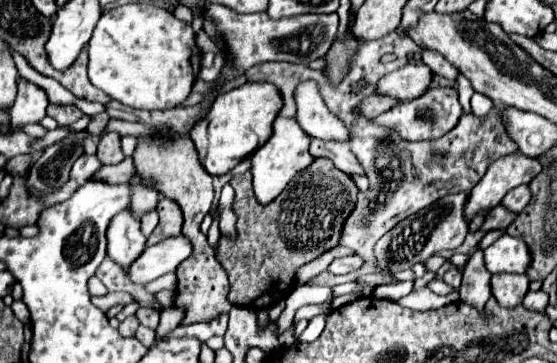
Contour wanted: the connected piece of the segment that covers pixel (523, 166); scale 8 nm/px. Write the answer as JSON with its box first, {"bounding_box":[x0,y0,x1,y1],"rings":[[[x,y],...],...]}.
{"bounding_box":[467,151,541,219],"rings":[[[521,151],[509,153],[493,161],[483,179],[471,189],[467,201],[467,217],[473,219],[481,209],[493,209],[517,185],[531,183],[541,171],[541,163],[523,155]]]}

